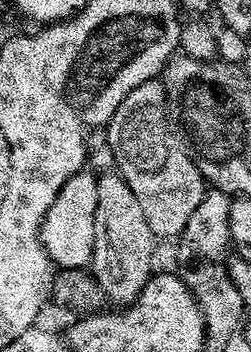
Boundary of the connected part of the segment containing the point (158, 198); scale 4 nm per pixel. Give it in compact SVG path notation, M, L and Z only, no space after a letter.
M161 81L146 82L136 92L132 92L120 104L116 116L108 124L110 147L116 156L116 170L122 179L136 192L136 200L140 200L140 208L144 208L144 216L148 216L148 224L152 228L155 239L181 239L184 231L192 225L206 198L208 183L202 177L195 155L189 149L178 143L179 131L176 129L176 118L172 113L170 97L166 94L166 87Z

